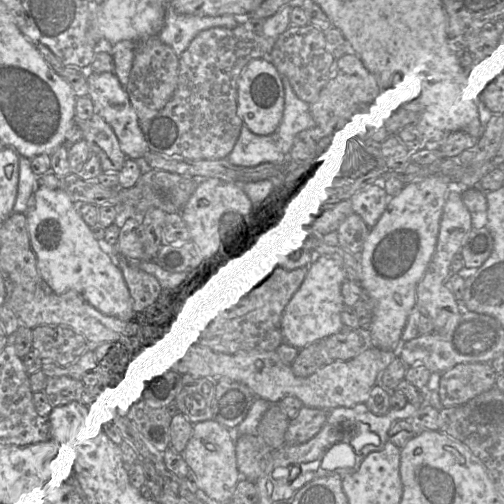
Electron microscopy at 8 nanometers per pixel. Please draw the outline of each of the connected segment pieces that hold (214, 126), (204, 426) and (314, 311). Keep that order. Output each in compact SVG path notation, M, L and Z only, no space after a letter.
M240 23L233 29L214 27L200 32L179 56L178 85L172 98L154 117L140 122L149 151L191 160L228 158L244 125L237 113L238 78L252 59L264 57L262 35L247 29L244 24Z
M214 419L192 424L191 436L181 452L181 456L187 464L197 488L201 489L210 499L219 503L230 501L233 490L240 480L232 430L227 429Z
M328 256L314 257L307 267L303 282L281 313L282 342L302 349L340 332L345 327L341 319L341 312L345 306L341 286L345 279L345 270L340 261Z

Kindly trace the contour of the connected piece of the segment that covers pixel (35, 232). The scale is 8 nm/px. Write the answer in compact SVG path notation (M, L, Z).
M38 186L34 196L35 206L26 213L30 244L38 271L51 290L57 295L76 291L105 315L123 321L136 320L133 298L122 270L102 250L99 240L76 209L76 203L65 191L45 186Z

